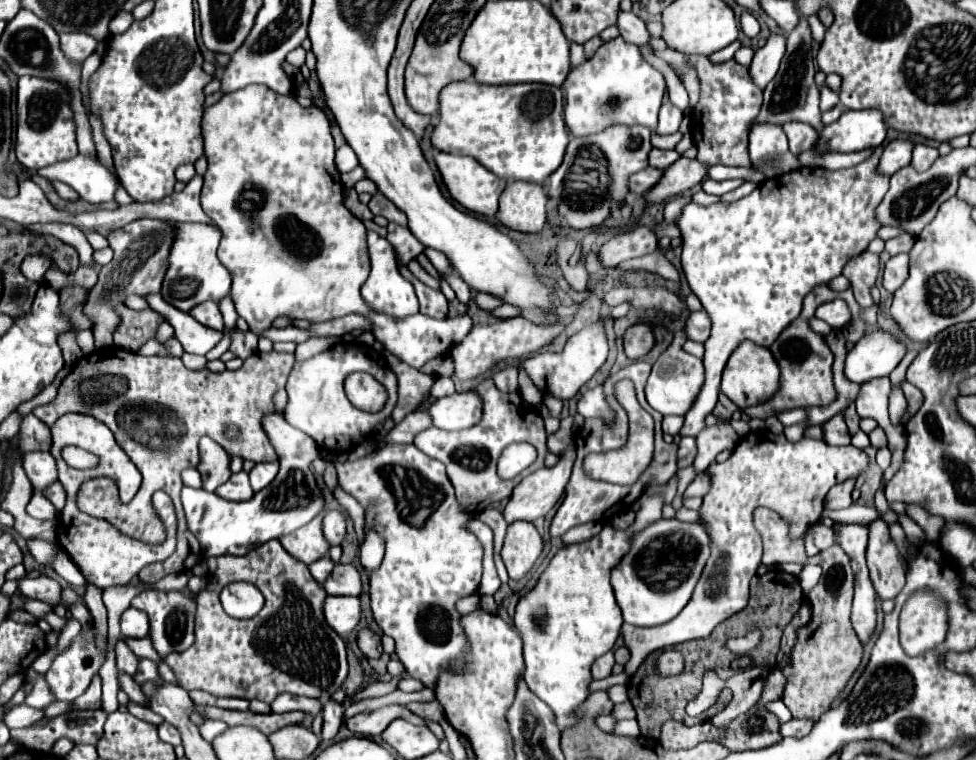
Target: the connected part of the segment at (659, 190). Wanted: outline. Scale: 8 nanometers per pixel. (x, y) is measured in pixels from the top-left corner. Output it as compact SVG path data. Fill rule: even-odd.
M681 157L669 169L665 169L665 177L661 177L661 183L657 183L649 193L645 193L643 199L653 205L669 201L671 197L681 195L683 191L701 183L705 177L707 165L699 163L697 159Z

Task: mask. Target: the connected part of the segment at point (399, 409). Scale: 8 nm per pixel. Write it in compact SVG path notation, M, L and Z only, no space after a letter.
M383 353L383 357L399 379L399 401L391 413L393 423L397 425L407 413L415 411L417 401L421 399L423 393L429 393L435 379L405 365L405 363L401 363L401 361L397 361L397 357L393 357L393 353Z

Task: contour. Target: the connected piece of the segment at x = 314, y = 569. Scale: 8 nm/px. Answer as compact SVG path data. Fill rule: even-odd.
M321 557L309 565L309 571L317 583L323 583L327 579L327 575L333 571L333 567L335 567L335 563L331 561L331 557Z

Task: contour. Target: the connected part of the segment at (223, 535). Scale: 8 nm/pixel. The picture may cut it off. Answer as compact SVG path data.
M269 413L269 417L265 417L261 425L265 425L265 433L269 433L269 441L273 449L277 449L281 465L271 485L255 493L249 501L241 503L225 501L205 489L183 487L181 491L187 527L199 539L201 551L207 557L245 555L271 539L293 533L295 529L309 523L323 509L323 495L309 467L319 457L319 447L313 443L311 437L307 437L299 429L293 429L279 413Z

